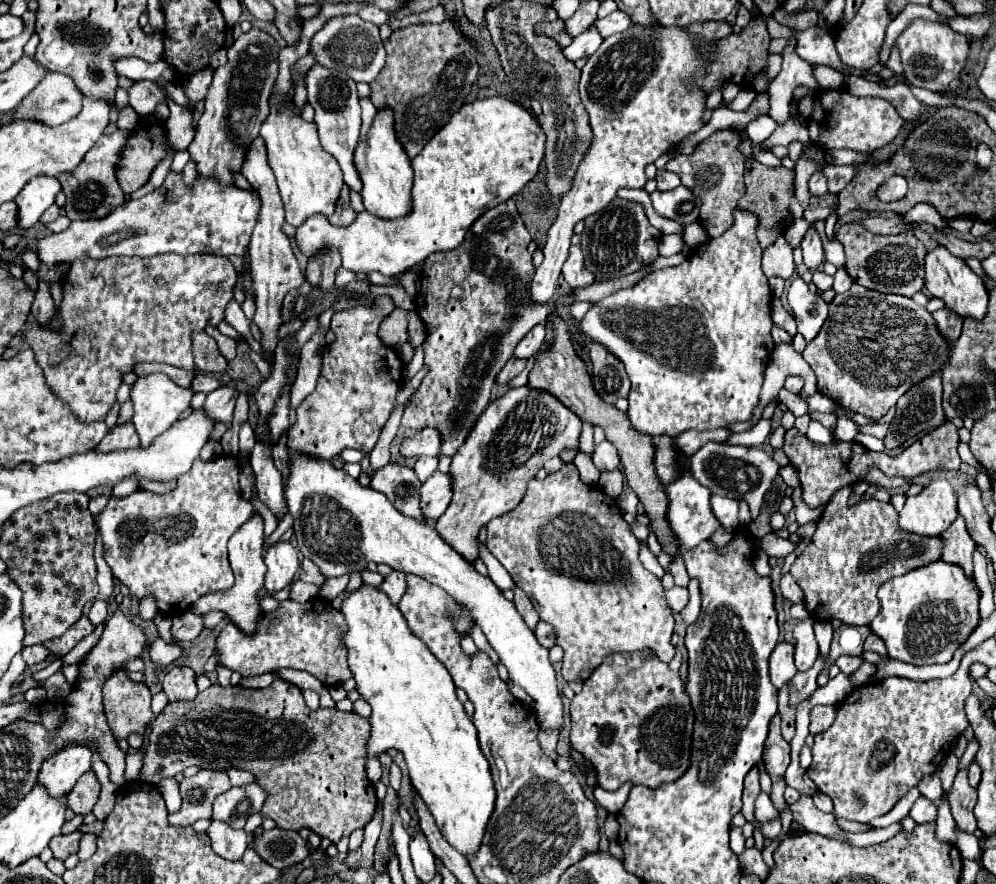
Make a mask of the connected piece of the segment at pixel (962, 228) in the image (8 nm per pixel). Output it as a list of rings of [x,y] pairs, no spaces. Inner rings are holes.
[[[955,217],[955,219],[947,221],[947,225],[953,227],[953,229],[957,229],[959,233],[969,233],[971,227],[973,227],[973,223],[975,223],[975,219],[967,219],[967,217]]]

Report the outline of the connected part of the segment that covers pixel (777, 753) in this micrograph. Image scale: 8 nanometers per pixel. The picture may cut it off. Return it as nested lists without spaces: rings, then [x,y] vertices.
[[[775,715],[769,727],[769,737],[765,741],[765,753],[763,753],[763,765],[773,781],[773,805],[777,811],[781,811],[781,805],[785,803],[783,791],[787,787],[785,783],[785,769],[789,765],[789,743],[781,735],[781,723],[779,717]]]

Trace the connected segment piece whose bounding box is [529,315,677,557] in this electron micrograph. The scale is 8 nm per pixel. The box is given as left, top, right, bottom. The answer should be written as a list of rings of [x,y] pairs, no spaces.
[[[551,315],[549,321],[553,323],[553,343],[549,345],[549,349],[545,349],[537,357],[533,369],[529,371],[529,385],[535,387],[535,389],[545,389],[549,393],[555,393],[555,397],[559,401],[563,401],[563,405],[567,405],[573,413],[577,413],[577,417],[581,421],[587,421],[591,425],[601,425],[605,429],[605,437],[607,437],[607,441],[611,441],[617,447],[627,483],[637,493],[637,497],[641,499],[641,503],[645,507],[645,513],[651,519],[651,527],[657,533],[659,543],[665,547],[665,551],[671,553],[671,557],[675,557],[677,555],[677,551],[673,549],[675,537],[671,535],[671,531],[667,527],[667,521],[665,521],[667,495],[665,495],[665,487],[659,483],[659,479],[655,475],[655,467],[653,467],[653,437],[641,435],[635,429],[631,429],[631,423],[629,423],[627,415],[623,411],[619,411],[615,405],[607,405],[595,393],[595,387],[591,385],[591,375],[587,373],[585,363],[573,351],[565,321],[559,315]]]

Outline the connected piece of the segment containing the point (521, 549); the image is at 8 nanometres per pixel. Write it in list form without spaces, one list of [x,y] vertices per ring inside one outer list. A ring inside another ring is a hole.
[[[565,463],[557,473],[553,475],[547,475],[543,481],[537,481],[533,479],[531,485],[527,487],[527,493],[523,497],[523,501],[511,511],[511,513],[505,513],[503,517],[495,517],[487,523],[487,549],[501,561],[501,565],[511,573],[513,581],[517,587],[521,587],[527,597],[531,599],[535,611],[539,613],[541,621],[545,623],[551,623],[553,629],[555,629],[555,639],[557,639],[557,645],[563,647],[565,655],[563,655],[563,669],[561,669],[561,675],[565,681],[577,681],[577,683],[585,683],[585,679],[581,679],[581,671],[583,669],[597,669],[603,659],[611,653],[627,653],[627,651],[637,651],[637,649],[645,649],[645,647],[651,647],[657,657],[665,663],[669,663],[673,657],[675,657],[675,647],[671,645],[671,635],[673,635],[673,611],[671,607],[667,605],[667,599],[665,599],[665,589],[661,585],[661,579],[655,577],[653,573],[645,571],[645,567],[641,565],[639,561],[639,541],[635,539],[635,535],[631,533],[629,529],[629,523],[623,519],[623,513],[619,511],[617,507],[617,501],[611,499],[609,495],[603,493],[601,487],[597,485],[587,485],[579,479],[579,471],[573,463]]]

